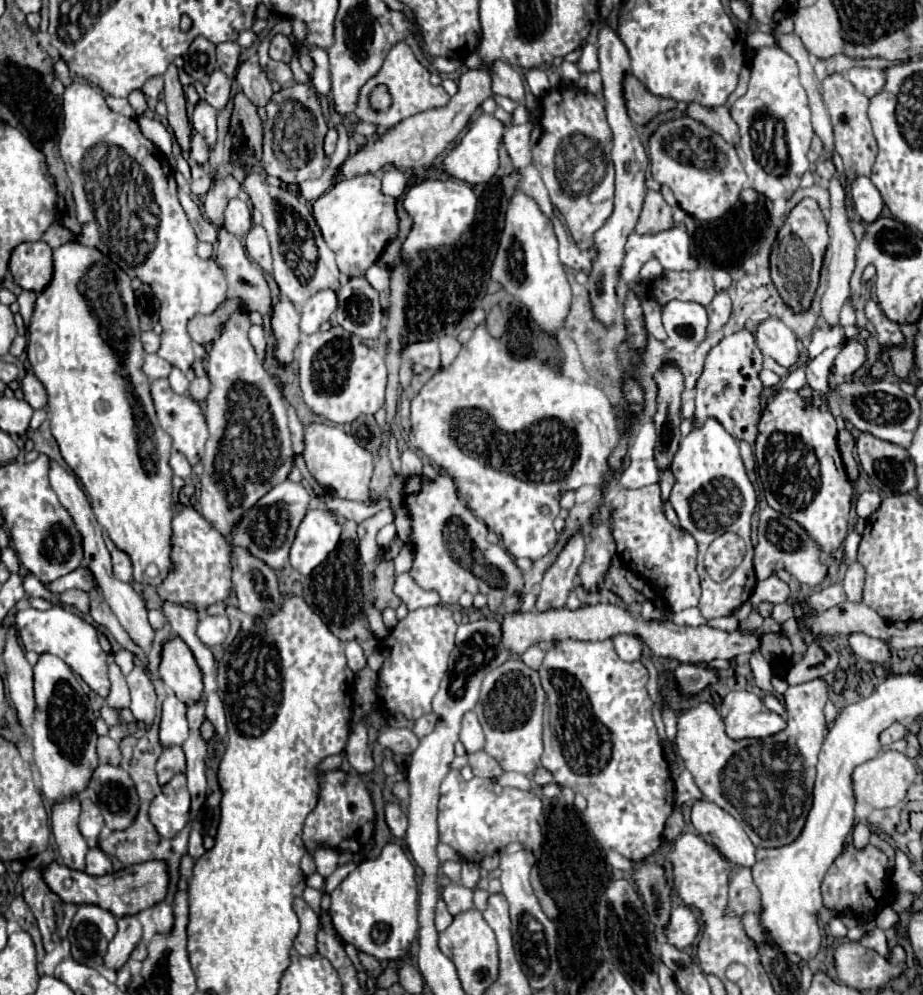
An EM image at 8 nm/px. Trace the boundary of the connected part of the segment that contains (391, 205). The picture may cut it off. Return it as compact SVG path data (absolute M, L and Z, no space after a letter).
M365 174L333 184L313 202L313 216L327 246L337 254L341 274L349 278L363 276L363 272L379 258L393 234L397 234L395 198L381 192L381 180L377 174Z

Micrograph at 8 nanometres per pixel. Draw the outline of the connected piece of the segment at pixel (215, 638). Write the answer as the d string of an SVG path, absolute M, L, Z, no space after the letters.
M205 616L197 628L197 636L207 646L223 644L227 634L229 634L229 618L227 616Z

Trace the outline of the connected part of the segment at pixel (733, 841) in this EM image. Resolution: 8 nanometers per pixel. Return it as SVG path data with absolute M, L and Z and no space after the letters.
M701 798L691 808L691 822L695 830L707 836L713 846L733 864L753 866L755 846L751 844L743 826L717 804Z

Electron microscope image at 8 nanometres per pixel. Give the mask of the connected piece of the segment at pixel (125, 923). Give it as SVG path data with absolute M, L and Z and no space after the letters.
M137 916L119 918L119 930L117 930L115 938L109 942L109 948L103 956L105 968L119 970L127 962L131 950L137 946L137 942L141 938L141 930L143 930L143 926L137 920Z

